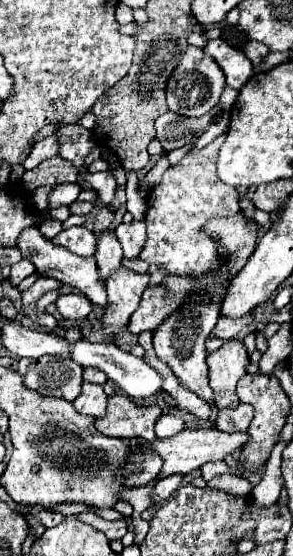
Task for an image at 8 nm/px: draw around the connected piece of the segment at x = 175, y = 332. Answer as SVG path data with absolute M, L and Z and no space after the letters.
M200 295L200 297L192 297L180 309L180 313L176 311L174 315L170 315L154 331L154 351L156 351L158 359L164 361L166 365L170 365L170 369L174 371L174 375L178 377L178 381L186 389L190 389L192 393L196 393L198 397L202 397L204 401L212 401L214 399L214 391L210 389L208 381L205 341L216 326L219 317L220 305L212 303L206 297L202 299L202 295Z

